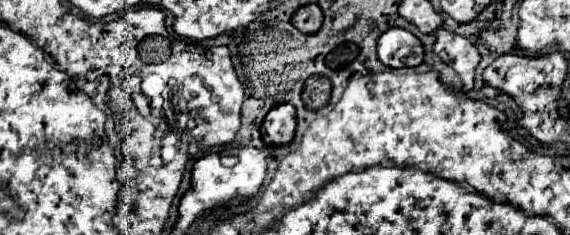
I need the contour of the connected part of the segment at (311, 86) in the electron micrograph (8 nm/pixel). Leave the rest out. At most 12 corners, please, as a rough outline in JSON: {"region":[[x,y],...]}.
{"region":[[314,74],[304,84],[302,100],[310,108],[324,108],[324,94],[332,82]]}

